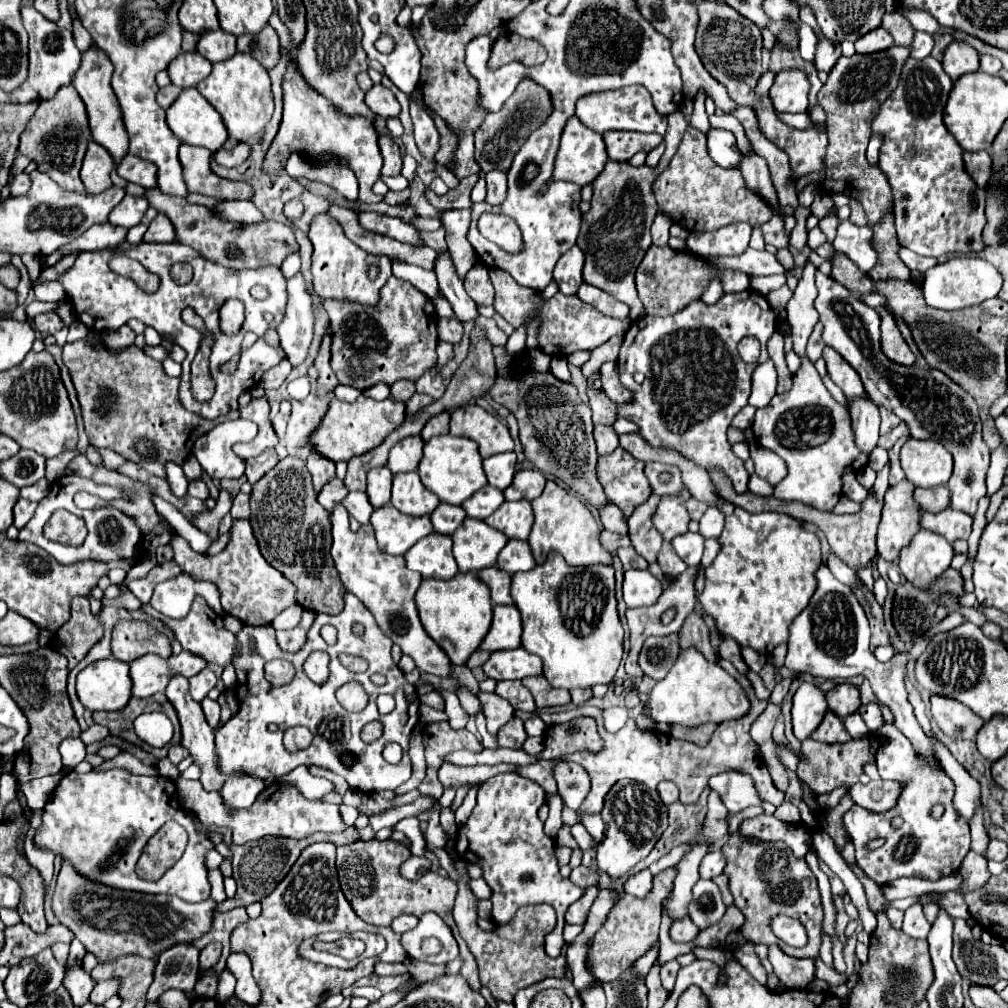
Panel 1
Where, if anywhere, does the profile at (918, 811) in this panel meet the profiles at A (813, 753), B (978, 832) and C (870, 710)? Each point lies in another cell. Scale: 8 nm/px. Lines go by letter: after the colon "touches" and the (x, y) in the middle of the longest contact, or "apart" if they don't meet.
A: touches (880, 745)
B: touches (970, 835)
C: touches (878, 728)

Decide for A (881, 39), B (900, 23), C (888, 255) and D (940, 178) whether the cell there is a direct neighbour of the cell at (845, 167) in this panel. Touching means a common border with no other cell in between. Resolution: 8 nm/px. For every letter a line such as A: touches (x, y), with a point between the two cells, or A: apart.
A: touches (875, 52)
B: touches (901, 45)
C: touches (881, 217)
D: touches (888, 97)

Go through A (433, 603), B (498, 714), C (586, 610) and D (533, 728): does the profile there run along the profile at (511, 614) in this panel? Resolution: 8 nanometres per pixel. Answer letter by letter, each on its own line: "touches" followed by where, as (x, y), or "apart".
A: touches (489, 628)
B: apart
C: touches (521, 623)
D: apart

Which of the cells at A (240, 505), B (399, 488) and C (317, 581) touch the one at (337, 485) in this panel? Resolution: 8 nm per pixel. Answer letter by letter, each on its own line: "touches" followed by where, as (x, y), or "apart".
A: apart
B: apart
C: touches (321, 504)

